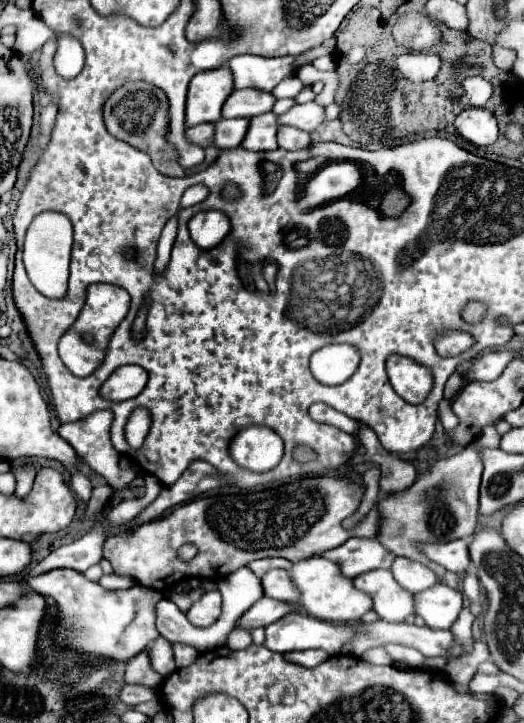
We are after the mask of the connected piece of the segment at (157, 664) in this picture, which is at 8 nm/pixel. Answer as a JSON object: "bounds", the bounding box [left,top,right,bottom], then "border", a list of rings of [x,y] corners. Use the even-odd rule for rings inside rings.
{"bounds":[150,636,176,678],"border":[[[158,636],[158,640],[150,646],[150,664],[164,678],[168,678],[176,670],[174,656],[172,656],[172,644],[166,638]]]}

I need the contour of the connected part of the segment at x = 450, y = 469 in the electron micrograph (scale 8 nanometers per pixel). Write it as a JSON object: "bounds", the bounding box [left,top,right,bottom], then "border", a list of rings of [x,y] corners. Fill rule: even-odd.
{"bounds":[378,424,500,564],"border":[[[488,424],[482,428],[480,436],[458,454],[438,460],[432,468],[428,468],[412,488],[404,492],[396,492],[380,502],[382,512],[382,528],[378,534],[378,542],[386,546],[396,556],[412,558],[420,564],[426,564],[426,556],[422,556],[416,548],[416,542],[448,542],[456,538],[472,536],[478,524],[478,486],[484,470],[480,450],[498,448],[500,434],[496,424]]]}

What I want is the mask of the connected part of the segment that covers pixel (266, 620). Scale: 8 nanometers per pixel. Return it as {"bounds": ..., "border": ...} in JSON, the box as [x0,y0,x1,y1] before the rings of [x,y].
{"bounds":[238,596,292,630],"border":[[[264,596],[250,610],[246,610],[246,614],[242,614],[242,618],[238,620],[238,626],[244,630],[268,626],[290,612],[292,612],[292,608],[288,604],[278,604],[276,600],[266,600],[266,596]]]}

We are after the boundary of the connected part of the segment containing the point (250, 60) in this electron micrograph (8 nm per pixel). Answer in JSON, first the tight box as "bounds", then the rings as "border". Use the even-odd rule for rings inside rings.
{"bounds":[226,56,292,92],"border":[[[234,56],[226,62],[232,72],[234,88],[258,88],[270,92],[282,78],[292,74],[292,56],[262,58],[262,56]]]}

